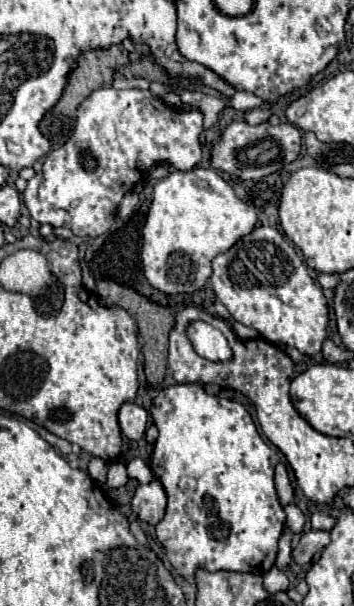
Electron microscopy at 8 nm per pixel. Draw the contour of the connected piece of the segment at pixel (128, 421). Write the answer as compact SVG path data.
M126 402L120 408L118 414L120 420L120 428L122 432L130 438L130 440L138 440L144 436L146 426L148 426L148 412L144 410L144 406L138 406L134 402Z

